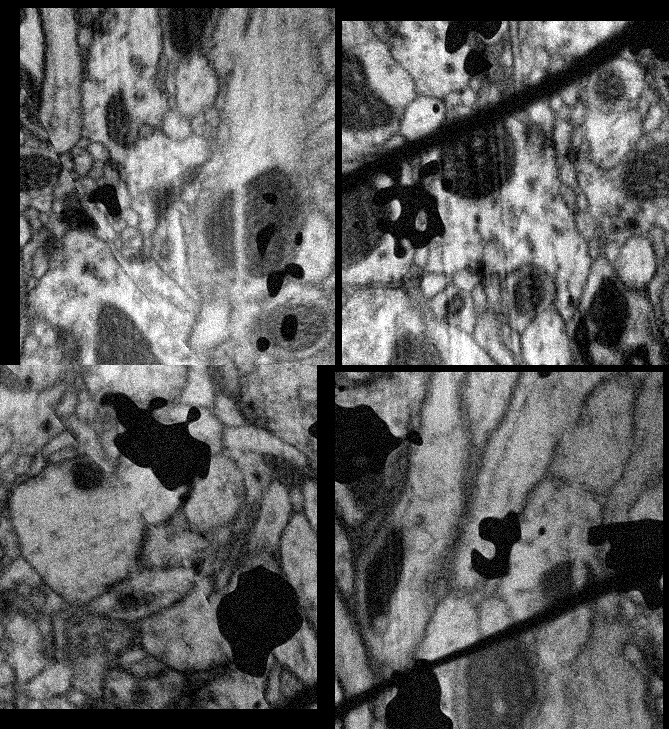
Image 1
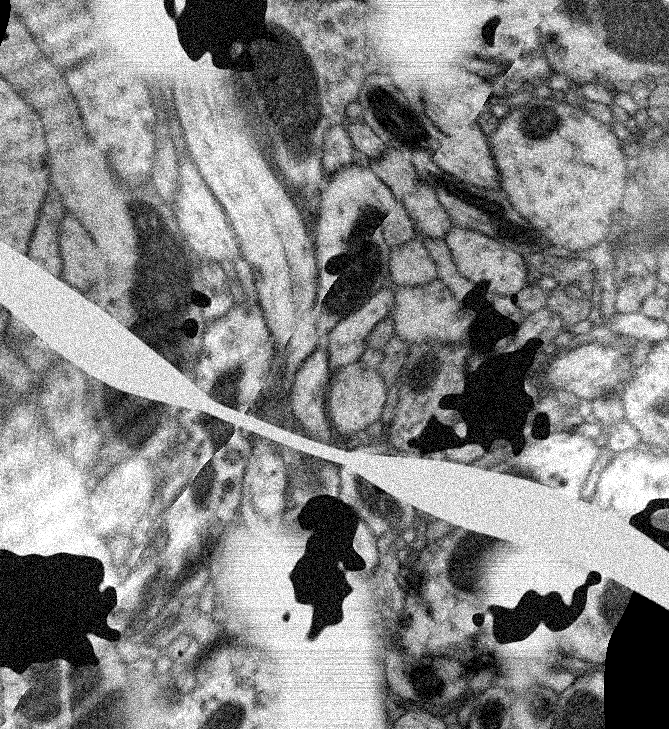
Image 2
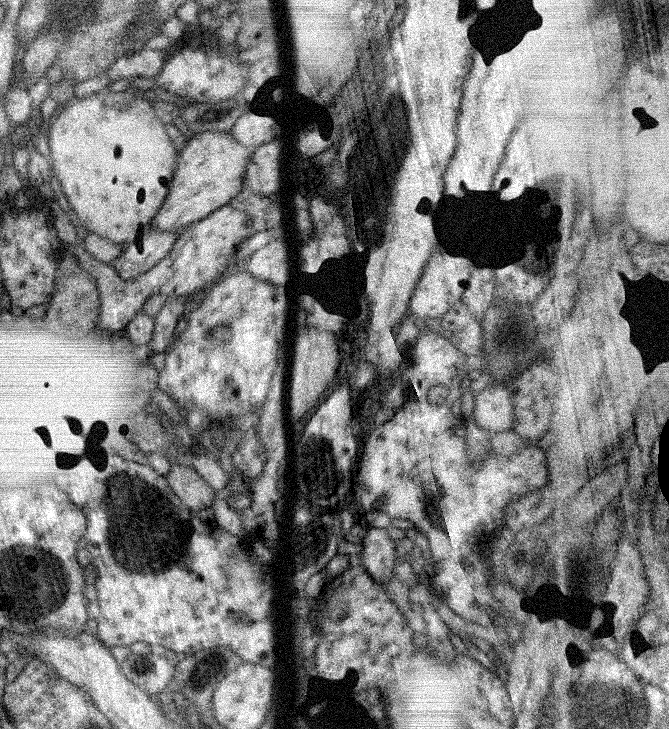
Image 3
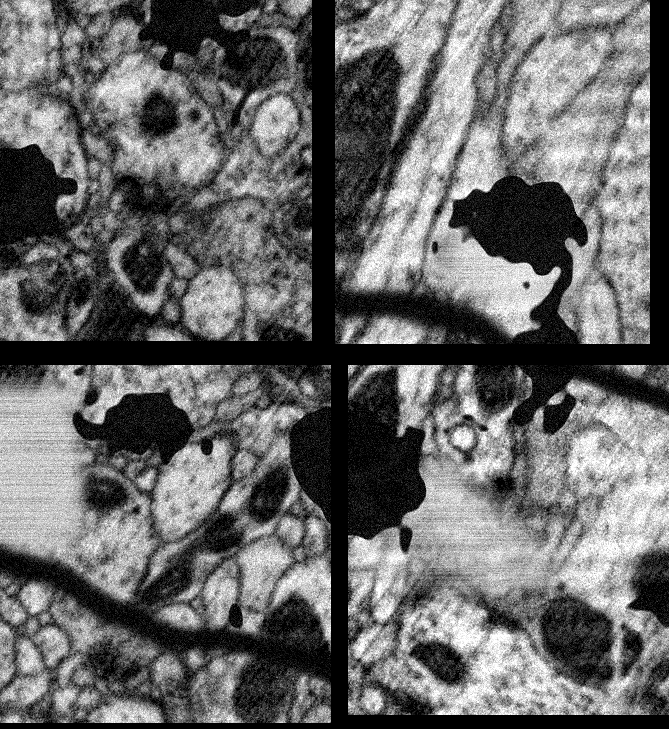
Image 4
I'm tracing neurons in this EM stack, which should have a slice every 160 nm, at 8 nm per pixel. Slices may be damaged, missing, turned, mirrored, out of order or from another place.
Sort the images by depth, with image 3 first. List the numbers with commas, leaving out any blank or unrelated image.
3, 1, 2, 4

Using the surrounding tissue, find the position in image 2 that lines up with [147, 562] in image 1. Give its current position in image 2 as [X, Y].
[518, 205]

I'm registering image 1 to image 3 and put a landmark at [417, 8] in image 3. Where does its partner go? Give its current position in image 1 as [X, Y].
[433, 390]

